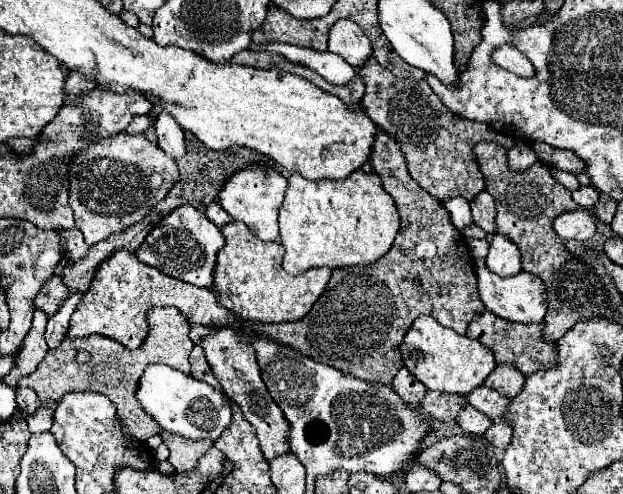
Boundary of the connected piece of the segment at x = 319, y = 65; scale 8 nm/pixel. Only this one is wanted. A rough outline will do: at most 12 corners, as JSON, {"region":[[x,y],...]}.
{"region":[[262,44],[256,50],[276,52],[344,86],[354,68],[338,54],[292,44]]}

